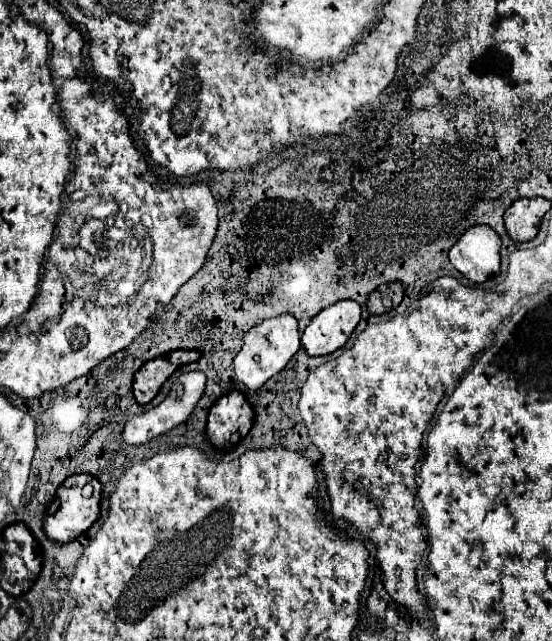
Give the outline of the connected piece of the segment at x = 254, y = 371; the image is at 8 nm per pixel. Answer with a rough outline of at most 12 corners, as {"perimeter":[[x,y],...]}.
{"perimeter":[[291,314],[269,318],[233,360],[235,374],[257,390],[301,346]]}

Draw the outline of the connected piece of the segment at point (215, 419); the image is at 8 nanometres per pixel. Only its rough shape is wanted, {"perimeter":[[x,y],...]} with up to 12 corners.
{"perimeter":[[239,390],[211,406],[207,436],[221,450],[251,430],[255,410]]}

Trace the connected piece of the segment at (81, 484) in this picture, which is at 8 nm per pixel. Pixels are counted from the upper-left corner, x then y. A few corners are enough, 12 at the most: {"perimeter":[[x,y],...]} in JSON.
{"perimeter":[[71,474],[43,518],[49,540],[65,544],[99,518],[101,484]]}

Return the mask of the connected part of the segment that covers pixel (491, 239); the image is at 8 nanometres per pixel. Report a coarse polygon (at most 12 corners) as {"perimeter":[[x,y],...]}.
{"perimeter":[[471,226],[449,250],[471,282],[501,272],[501,238]]}

